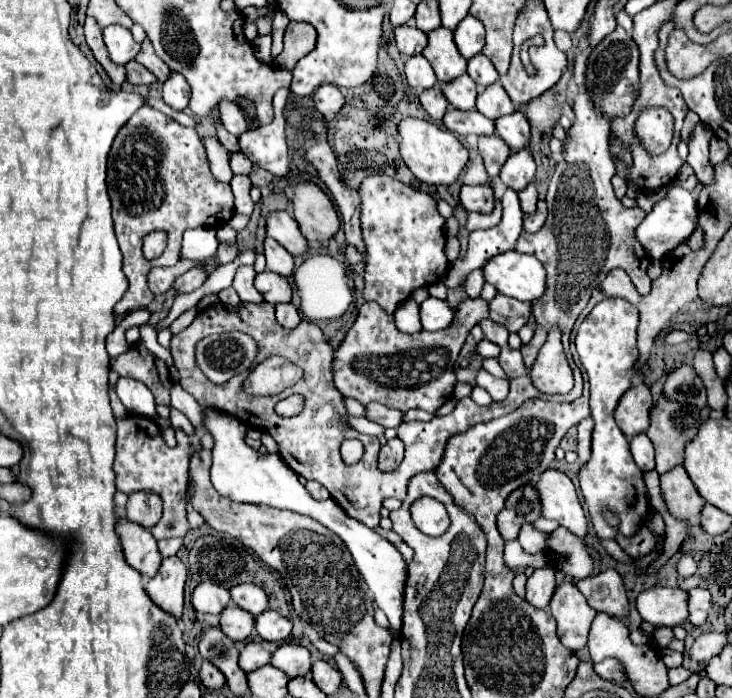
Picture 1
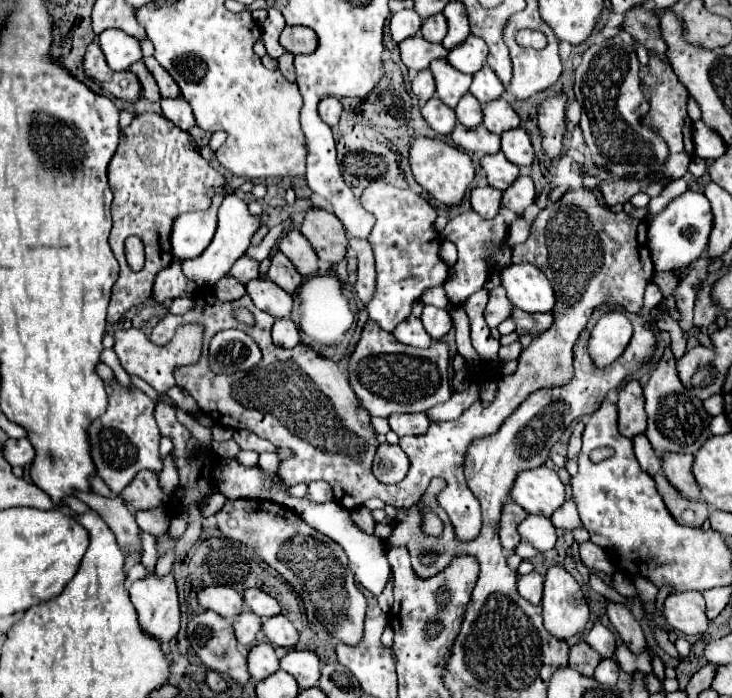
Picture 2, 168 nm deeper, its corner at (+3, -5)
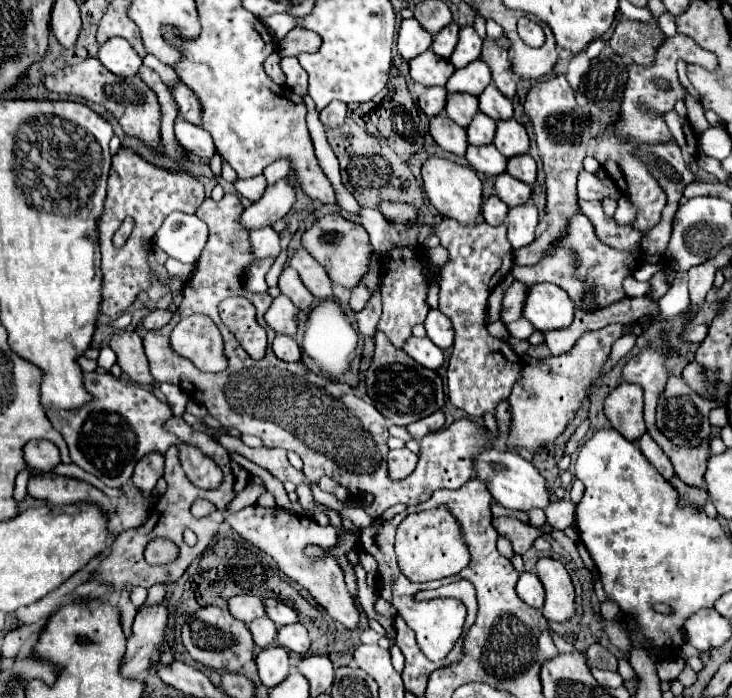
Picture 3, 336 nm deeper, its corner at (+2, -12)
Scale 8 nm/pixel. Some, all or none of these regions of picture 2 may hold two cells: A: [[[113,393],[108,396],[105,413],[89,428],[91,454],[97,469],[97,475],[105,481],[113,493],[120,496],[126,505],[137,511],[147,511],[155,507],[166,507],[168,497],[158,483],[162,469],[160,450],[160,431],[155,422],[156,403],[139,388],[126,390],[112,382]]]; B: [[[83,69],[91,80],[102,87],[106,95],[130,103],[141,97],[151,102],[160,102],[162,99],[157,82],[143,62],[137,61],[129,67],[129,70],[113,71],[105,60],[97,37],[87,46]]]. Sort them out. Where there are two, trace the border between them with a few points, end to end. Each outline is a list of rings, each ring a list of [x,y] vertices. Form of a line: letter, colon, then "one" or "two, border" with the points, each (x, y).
A: two, border (157, 476), (148, 469), (140, 471), (120, 491), (120, 495)
B: two, border (129, 70), (135, 75), (140, 85), (141, 96)

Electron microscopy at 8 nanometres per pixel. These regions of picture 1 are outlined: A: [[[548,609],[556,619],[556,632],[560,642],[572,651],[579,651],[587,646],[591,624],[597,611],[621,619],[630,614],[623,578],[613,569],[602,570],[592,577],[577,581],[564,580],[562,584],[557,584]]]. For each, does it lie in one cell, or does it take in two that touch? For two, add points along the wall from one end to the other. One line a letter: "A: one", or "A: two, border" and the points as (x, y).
A: two, border (577, 581), (575, 584), (577, 589), (597, 610)

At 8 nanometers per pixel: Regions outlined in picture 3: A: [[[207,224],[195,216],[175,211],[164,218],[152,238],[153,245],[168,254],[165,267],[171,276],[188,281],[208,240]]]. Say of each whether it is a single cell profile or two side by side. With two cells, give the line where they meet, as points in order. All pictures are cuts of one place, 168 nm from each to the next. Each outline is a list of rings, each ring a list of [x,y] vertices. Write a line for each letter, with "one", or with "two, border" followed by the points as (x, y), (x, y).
A: two, border (168, 257), (177, 259), (180, 262), (194, 264)

